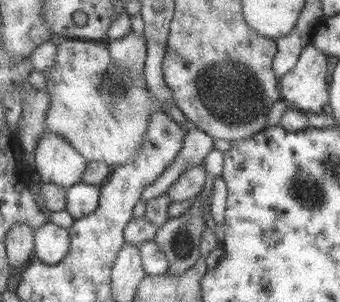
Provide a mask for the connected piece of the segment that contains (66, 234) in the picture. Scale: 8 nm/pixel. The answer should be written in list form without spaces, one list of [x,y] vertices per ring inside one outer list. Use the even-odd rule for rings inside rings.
[[[49,221],[36,231],[37,247],[35,257],[46,264],[60,264],[71,253],[73,235],[69,228],[63,228]]]

